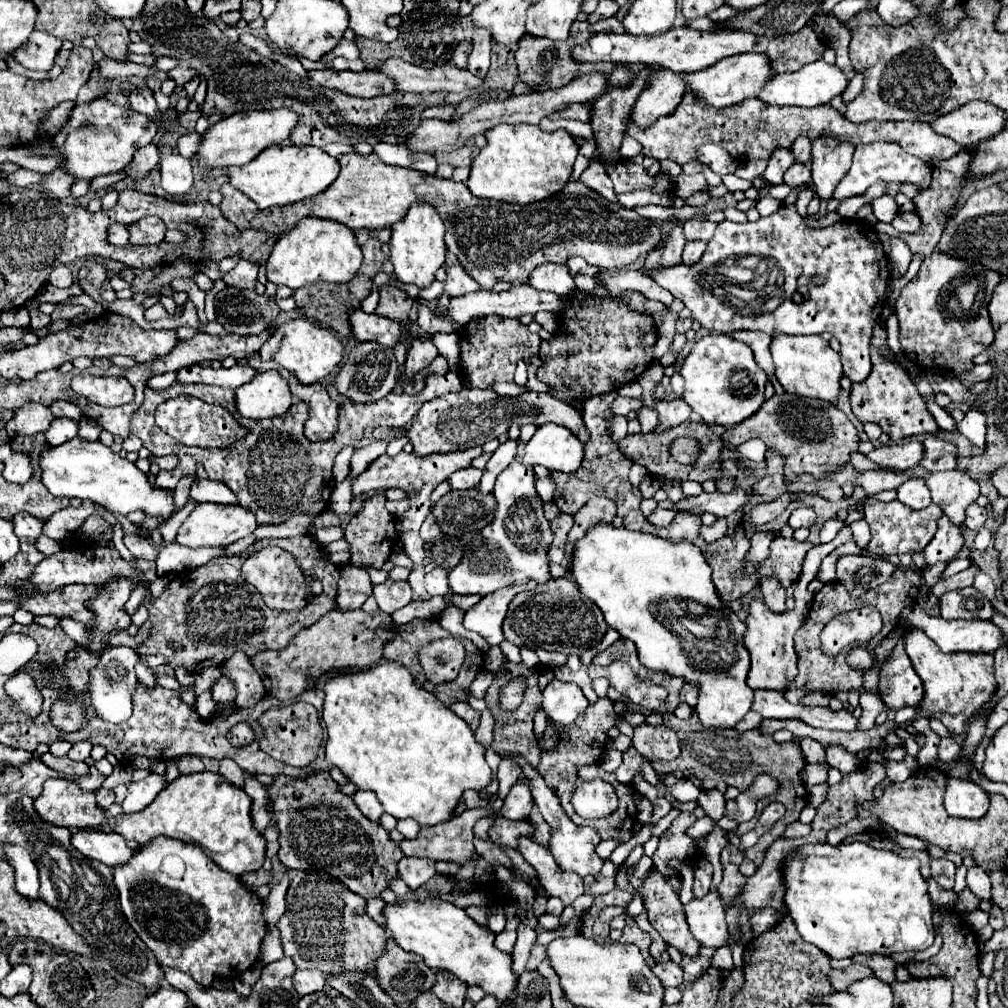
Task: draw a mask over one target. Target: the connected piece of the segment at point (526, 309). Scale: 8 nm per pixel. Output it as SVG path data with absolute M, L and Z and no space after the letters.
M514 285L510 287L510 291L502 291L502 293L494 293L494 291L476 291L476 293L468 293L464 297L456 297L450 299L450 309L448 315L460 323L466 325L468 321L474 321L476 317L486 317L486 315L500 315L500 317L522 317L526 313L536 315L538 311L552 311L552 313L562 313L566 307L566 301L560 299L556 293L548 293L548 291L540 291L534 289L532 285Z

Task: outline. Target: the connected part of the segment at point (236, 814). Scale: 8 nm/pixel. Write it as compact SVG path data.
M200 771L200 773L190 773L190 775L180 775L178 779L174 779L172 783L166 785L164 791L158 793L158 797L152 801L152 805L148 805L146 809L142 809L140 813L122 813L118 817L112 817L108 821L110 829L120 833L126 841L134 841L138 845L148 843L152 837L158 835L166 835L172 839L180 839L186 843L194 843L198 845L218 867L222 867L224 871L232 873L232 875L242 875L248 871L258 871L262 869L264 863L264 855L266 855L266 839L264 835L254 827L252 815L252 799L246 795L246 791L242 787L236 787L232 783L228 783L220 773L212 773L212 771Z

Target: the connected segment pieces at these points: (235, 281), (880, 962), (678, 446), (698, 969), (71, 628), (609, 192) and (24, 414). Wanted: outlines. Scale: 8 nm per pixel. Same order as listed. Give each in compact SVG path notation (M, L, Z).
M240 261L226 277L222 277L226 281L226 285L230 287L238 287L238 289L254 289L254 283L258 279L258 263L250 263L250 261Z
M860 953L854 957L854 963L868 965L878 979L888 981L890 985L892 985L892 981L896 981L896 961L892 957L878 957L872 953Z
M682 437L682 439L676 439L672 443L670 451L676 457L676 461L680 461L680 463L692 463L696 459L698 445L696 445L696 441L692 441L688 437Z
M700 947L698 955L694 955L694 957L682 953L680 967L684 969L684 981L686 983L692 983L694 979L698 979L710 967L712 955L714 955L714 949L712 947Z
M62 619L60 621L60 627L64 629L64 633L80 647L86 647L88 645L88 631L84 629L84 625L80 625L78 621L72 621L72 619Z
M592 159L590 165L586 167L586 171L580 175L580 181L582 181L586 187L590 187L590 189L594 189L596 193L600 193L602 197L606 197L608 201L618 203L618 195L616 195L616 191L614 191L614 187L612 187L612 181L610 181L608 173L606 173L606 165L600 165L600 161Z
M32 403L32 405L24 405L14 413L14 419L8 421L6 431L12 435L36 435L36 433L44 433L48 431L50 423L52 423L52 413L48 407Z

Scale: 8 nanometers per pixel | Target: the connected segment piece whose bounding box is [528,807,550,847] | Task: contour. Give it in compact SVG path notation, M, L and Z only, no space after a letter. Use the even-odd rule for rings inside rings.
M534 807L532 813L530 813L530 823L534 825L534 833L532 833L532 841L540 843L542 847L548 847L550 845L550 827L546 825L544 817L540 817L540 811Z

